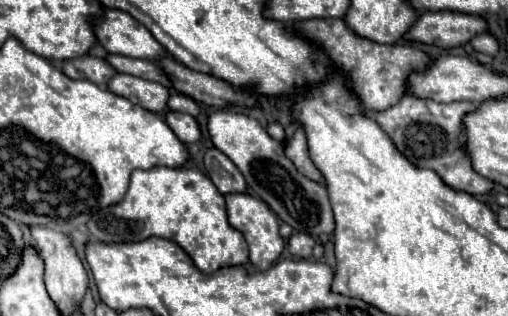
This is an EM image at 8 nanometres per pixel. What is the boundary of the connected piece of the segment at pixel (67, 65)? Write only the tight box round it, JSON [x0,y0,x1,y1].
[62,56,116,88]

